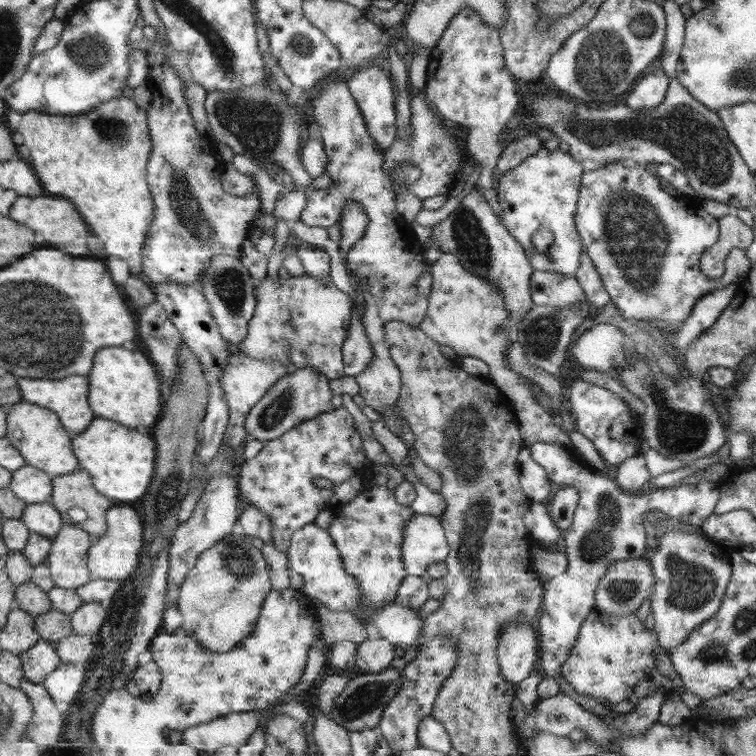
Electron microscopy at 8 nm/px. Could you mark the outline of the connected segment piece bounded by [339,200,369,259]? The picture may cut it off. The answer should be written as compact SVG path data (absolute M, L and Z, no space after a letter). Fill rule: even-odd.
M351 200L343 210L343 216L340 220L341 239L339 240L339 249L342 258L347 258L352 245L364 236L368 221L368 216L361 208L361 204Z

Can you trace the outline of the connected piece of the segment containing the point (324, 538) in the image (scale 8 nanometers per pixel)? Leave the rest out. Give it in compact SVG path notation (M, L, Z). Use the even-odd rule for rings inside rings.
M315 523L302 526L292 534L287 550L289 568L302 576L304 587L300 590L311 600L320 600L330 610L356 610L361 603L359 582L350 576L328 530L319 528Z

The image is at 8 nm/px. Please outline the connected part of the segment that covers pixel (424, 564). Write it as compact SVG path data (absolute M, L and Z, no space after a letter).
M412 514L404 526L401 557L407 575L422 577L429 564L445 562L449 546L439 518Z

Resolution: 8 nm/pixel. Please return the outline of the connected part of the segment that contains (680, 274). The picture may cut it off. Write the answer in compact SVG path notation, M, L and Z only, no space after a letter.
M613 161L601 169L584 172L577 200L575 225L611 302L627 320L658 322L656 328L663 335L684 322L692 312L694 303L704 294L737 283L751 266L746 250L733 248L726 255L725 272L721 278L709 279L702 273L700 257L719 239L718 219L702 208L698 198L666 193L660 187L658 176L649 174L645 164Z

